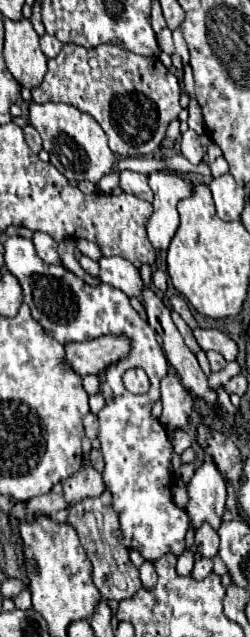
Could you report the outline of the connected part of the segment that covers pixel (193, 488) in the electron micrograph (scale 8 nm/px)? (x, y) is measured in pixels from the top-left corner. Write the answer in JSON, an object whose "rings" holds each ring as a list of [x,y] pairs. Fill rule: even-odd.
{"rings":[[[203,462],[187,484],[187,492],[187,512],[191,516],[193,526],[197,528],[203,522],[209,522],[217,530],[221,526],[221,516],[225,512],[227,498],[227,486],[217,466],[213,462]]]}

